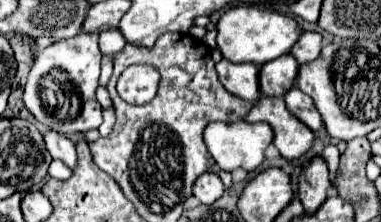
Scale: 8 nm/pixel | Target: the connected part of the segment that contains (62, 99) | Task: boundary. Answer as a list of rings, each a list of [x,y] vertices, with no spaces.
[[[79,33],[77,37],[57,41],[39,51],[25,85],[25,107],[39,123],[51,131],[57,131],[59,135],[87,133],[97,129],[101,125],[101,105],[95,97],[99,87],[99,63],[101,51],[95,33]]]

